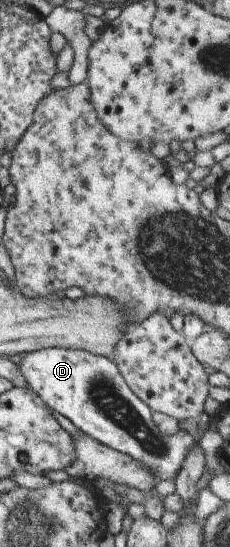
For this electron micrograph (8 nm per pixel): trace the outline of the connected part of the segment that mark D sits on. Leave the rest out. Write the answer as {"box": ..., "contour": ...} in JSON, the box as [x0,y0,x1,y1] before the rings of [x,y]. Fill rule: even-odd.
{"box":[17,348,195,481],"contour":[[[43,348],[21,354],[17,367],[28,387],[42,399],[48,408],[69,419],[80,432],[91,439],[145,464],[154,473],[157,481],[173,480],[185,454],[195,444],[192,435],[184,429],[178,429],[172,436],[166,436],[156,428],[151,417],[153,411],[129,389],[115,362],[111,359],[85,350]]]}

